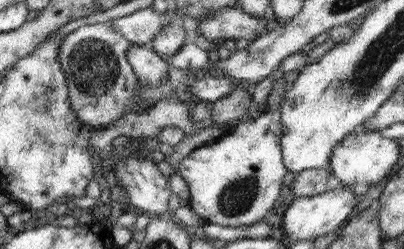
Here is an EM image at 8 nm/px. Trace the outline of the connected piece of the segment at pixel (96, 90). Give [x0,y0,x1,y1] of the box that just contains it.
[58,22,150,128]

